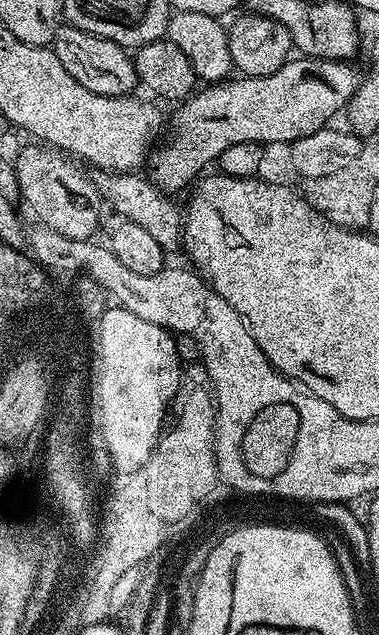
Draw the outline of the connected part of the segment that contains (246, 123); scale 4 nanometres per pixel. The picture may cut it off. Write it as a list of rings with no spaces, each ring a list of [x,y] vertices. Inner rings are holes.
[[[289,58],[274,74],[241,75],[209,83],[193,92],[173,114],[168,141],[151,153],[152,183],[166,193],[177,194],[184,187],[187,189],[211,160],[219,161],[222,150],[238,146],[238,142],[292,144],[329,127],[358,90],[362,72],[346,60],[296,59]]]

